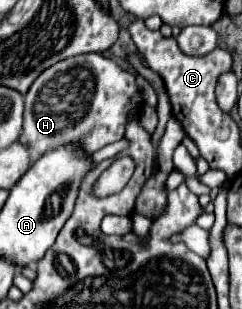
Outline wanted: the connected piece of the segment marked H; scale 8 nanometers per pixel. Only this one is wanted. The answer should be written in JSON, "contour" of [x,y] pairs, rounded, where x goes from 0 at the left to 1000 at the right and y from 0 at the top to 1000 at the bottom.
{"contour":[[[417,175],[269,188],[178,227],[103,304],[87,460],[120,472],[136,511],[269,466],[277,453],[360,492],[401,492],[508,447],[525,362],[566,356],[574,330],[558,239],[500,227],[467,194]]]}

